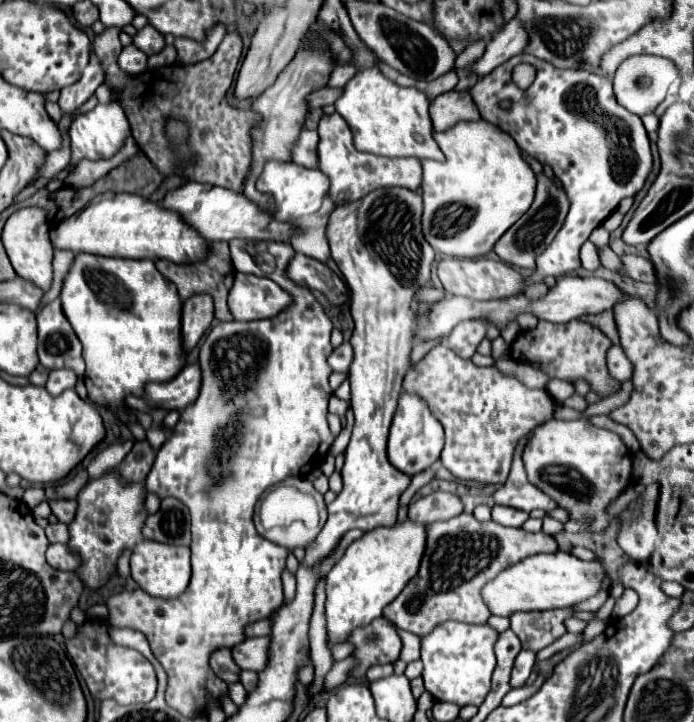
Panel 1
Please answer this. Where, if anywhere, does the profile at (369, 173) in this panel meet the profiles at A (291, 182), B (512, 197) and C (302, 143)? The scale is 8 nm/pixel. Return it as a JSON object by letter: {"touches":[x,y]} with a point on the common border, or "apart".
{"A":{"touches":[329,185]},"B":{"touches":[422,174]},"C":{"touches":[316,148]}}

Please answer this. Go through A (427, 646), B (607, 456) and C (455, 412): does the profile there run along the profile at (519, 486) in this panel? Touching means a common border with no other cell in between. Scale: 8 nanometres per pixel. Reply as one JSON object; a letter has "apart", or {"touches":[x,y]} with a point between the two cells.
{"A":"apart","B":{"touches":[528,479]},"C":{"touches":[512,458]}}

